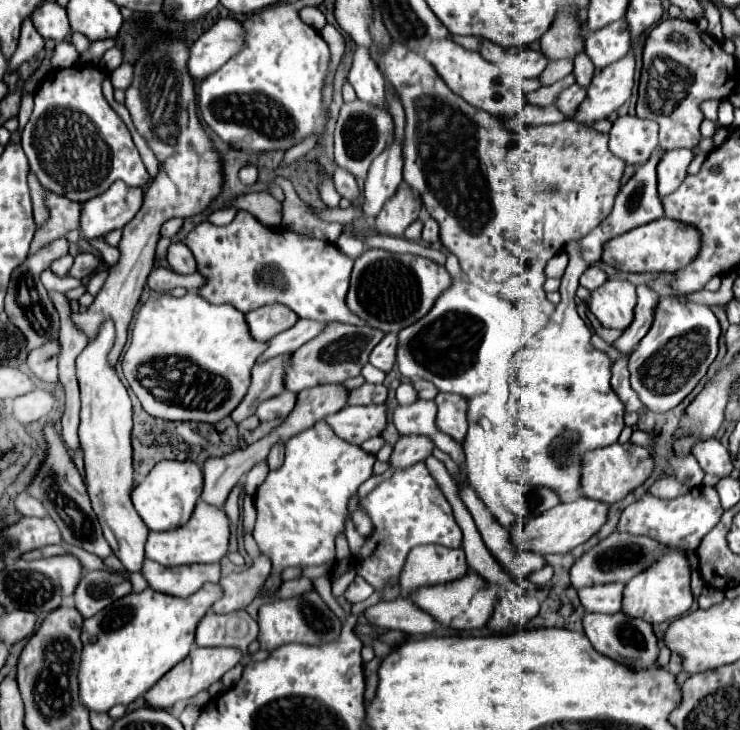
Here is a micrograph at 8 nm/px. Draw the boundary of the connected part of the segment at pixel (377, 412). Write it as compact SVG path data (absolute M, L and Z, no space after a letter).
M367 405L367 407L343 407L341 411L329 415L327 425L337 433L337 437L347 443L361 445L363 441L381 435L387 423L385 405Z

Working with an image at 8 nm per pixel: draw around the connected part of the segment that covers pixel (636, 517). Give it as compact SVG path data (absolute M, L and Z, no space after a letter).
M695 487L689 493L675 499L659 499L651 493L645 493L641 499L627 505L617 523L617 533L633 533L661 541L667 547L679 547L681 551L695 551L701 539L717 525L723 515L719 495L715 487Z

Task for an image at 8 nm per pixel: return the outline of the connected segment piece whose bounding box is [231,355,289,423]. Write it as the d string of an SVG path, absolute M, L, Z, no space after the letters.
M283 355L283 357L275 357L271 361L265 361L265 363L253 367L253 371L251 371L251 387L249 387L247 395L243 397L243 401L231 413L235 423L239 423L245 417L253 415L255 407L263 399L269 399L269 397L279 395L283 391L283 373L285 373L287 359L289 359L289 355Z

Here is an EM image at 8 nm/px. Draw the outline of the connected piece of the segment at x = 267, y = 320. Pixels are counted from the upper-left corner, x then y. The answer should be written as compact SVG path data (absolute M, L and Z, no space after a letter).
M275 303L275 305L263 305L263 307L247 313L245 319L247 319L249 333L253 339L269 341L277 333L293 327L299 317L289 307Z

